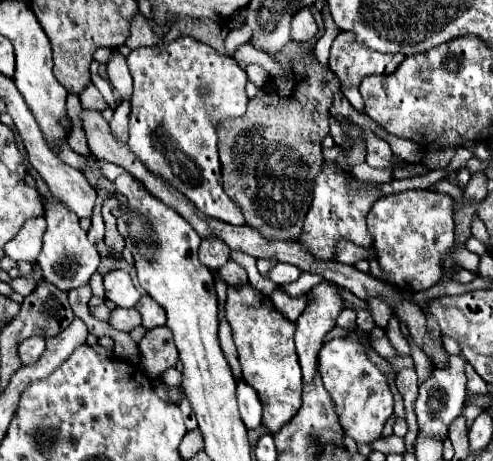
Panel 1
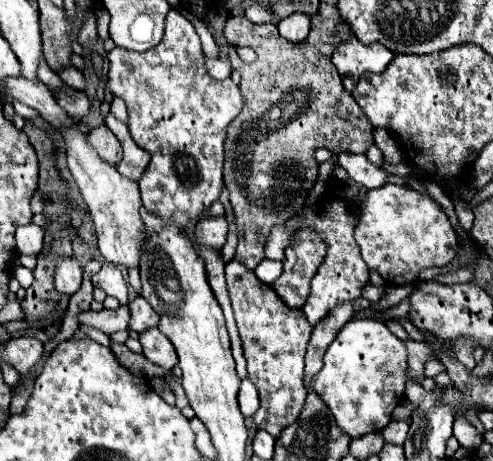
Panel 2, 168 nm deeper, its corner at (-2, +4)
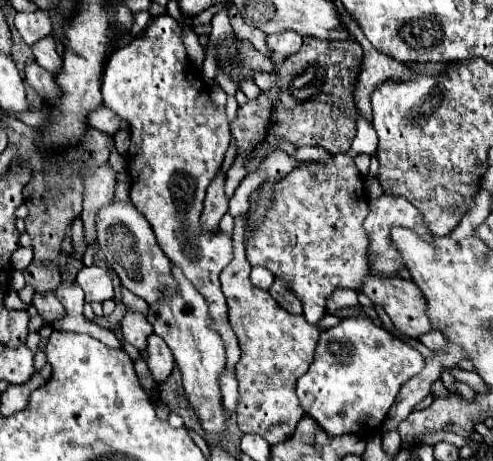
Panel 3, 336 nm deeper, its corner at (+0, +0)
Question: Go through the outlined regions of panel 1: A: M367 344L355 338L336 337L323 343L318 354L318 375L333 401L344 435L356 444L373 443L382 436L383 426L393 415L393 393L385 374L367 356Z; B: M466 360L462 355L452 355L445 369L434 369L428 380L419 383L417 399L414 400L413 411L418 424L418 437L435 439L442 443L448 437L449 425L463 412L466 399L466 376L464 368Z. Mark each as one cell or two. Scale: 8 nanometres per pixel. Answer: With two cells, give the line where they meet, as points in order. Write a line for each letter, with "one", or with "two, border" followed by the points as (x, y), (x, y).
A: one
B: one

